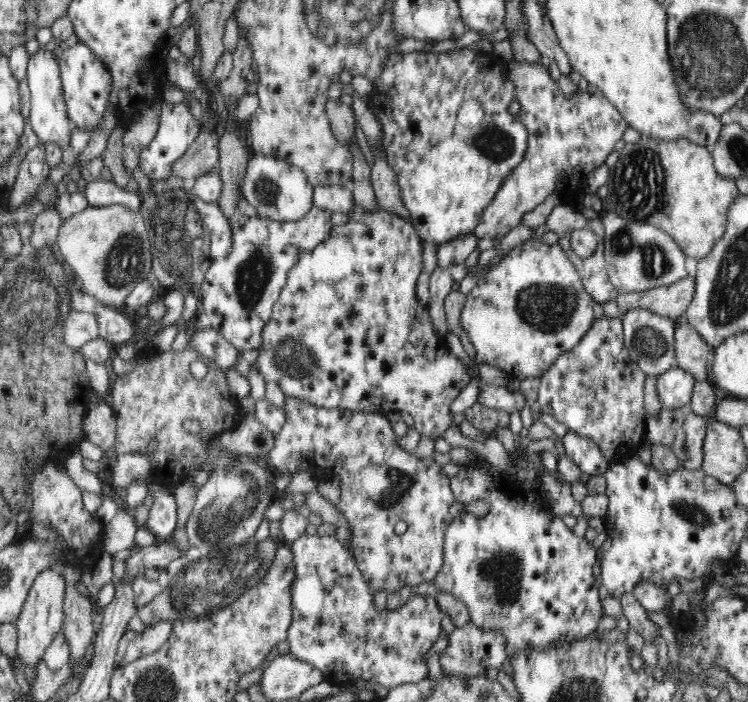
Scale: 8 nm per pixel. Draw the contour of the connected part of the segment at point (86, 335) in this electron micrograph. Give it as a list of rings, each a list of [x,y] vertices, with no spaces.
[[[71,311],[64,322],[65,344],[76,352],[81,352],[82,346],[98,337],[99,325],[95,314]]]

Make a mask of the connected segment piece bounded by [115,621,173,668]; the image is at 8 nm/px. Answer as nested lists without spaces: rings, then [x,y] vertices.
[[[158,621],[142,633],[126,630],[119,640],[115,668],[134,662],[144,654],[158,650],[170,636],[173,621]]]

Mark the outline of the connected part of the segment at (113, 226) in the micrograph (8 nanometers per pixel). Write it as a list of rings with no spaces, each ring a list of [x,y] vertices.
[[[122,205],[88,206],[63,221],[55,242],[78,287],[104,305],[124,306],[128,294],[134,290],[138,282],[151,279],[153,272],[151,237],[140,211],[132,212]]]

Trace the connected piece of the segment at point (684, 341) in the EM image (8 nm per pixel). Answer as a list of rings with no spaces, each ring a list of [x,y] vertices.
[[[688,323],[676,326],[674,349],[676,367],[690,373],[696,381],[711,380],[709,366],[713,350]]]

